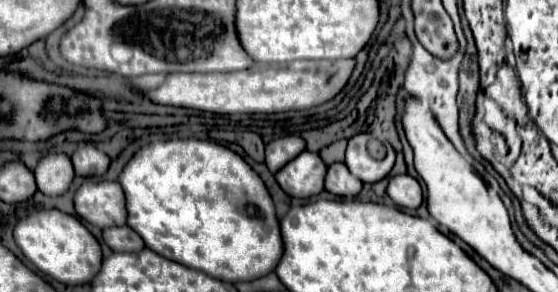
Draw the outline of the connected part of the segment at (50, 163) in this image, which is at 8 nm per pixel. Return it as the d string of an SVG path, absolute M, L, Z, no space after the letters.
M53 153L43 157L33 173L39 191L49 197L59 197L67 193L75 177L71 159L63 153Z

